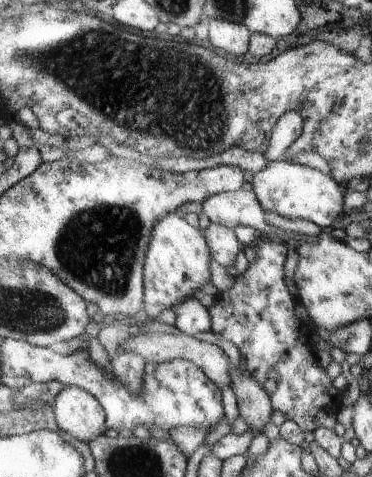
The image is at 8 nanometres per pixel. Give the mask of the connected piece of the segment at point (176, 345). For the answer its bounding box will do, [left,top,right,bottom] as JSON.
[119,332,241,425]

